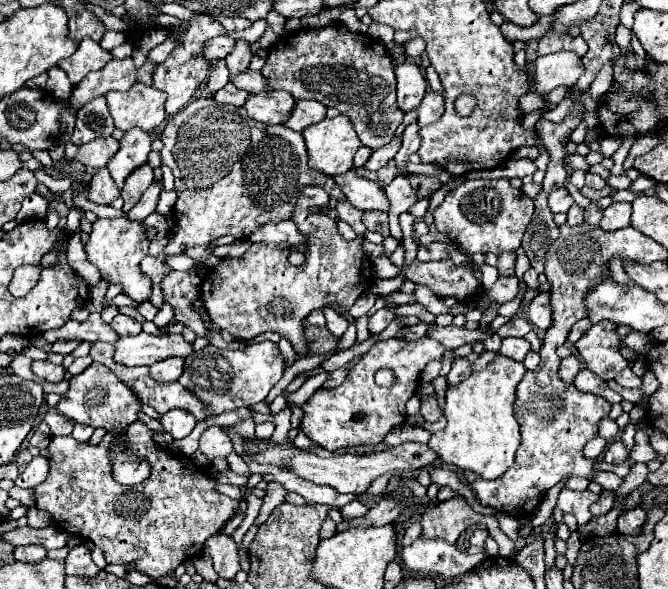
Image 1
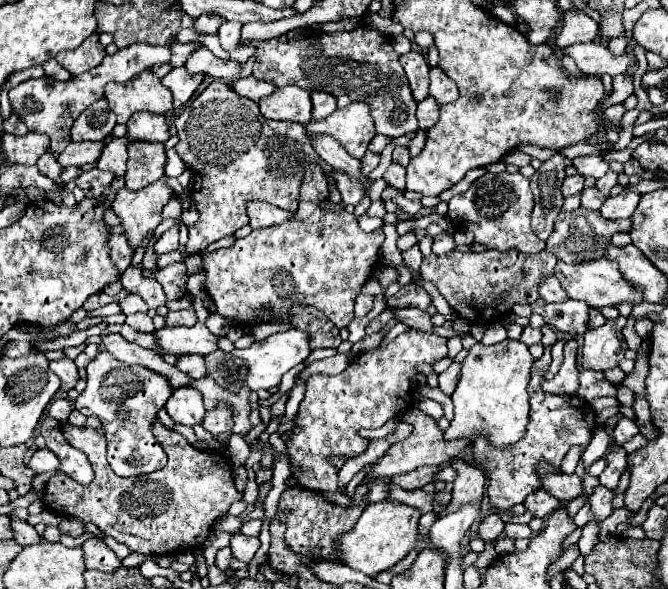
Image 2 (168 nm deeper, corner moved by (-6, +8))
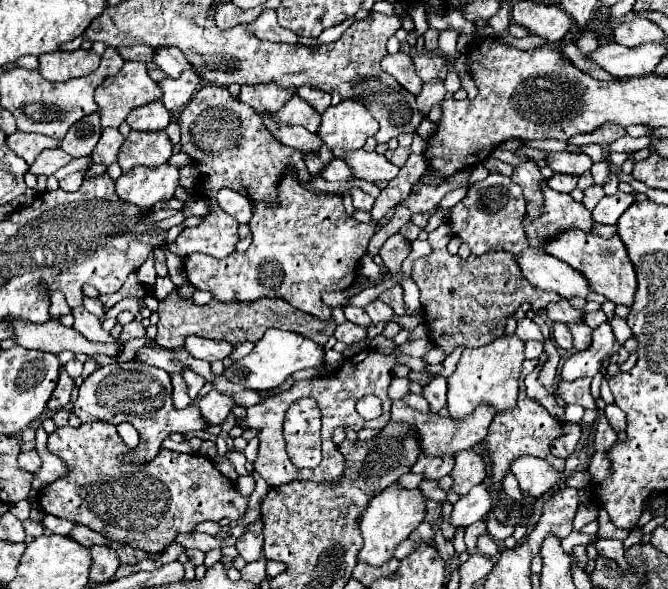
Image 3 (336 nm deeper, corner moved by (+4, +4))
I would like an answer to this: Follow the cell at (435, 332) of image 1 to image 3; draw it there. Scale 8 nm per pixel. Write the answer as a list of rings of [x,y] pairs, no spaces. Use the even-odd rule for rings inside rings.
[[[374,299],[372,303],[368,303],[368,305],[364,307],[364,311],[370,315],[370,319],[372,319],[374,325],[380,323],[380,321],[388,323],[388,321],[394,317],[394,311],[392,311],[386,303],[382,303],[380,299]]]

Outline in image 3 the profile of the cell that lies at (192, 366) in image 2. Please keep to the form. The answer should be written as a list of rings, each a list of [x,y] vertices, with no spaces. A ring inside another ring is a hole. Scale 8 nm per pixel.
[[[194,371],[182,373],[182,377],[184,377],[184,379],[186,379],[186,383],[188,383],[188,395],[190,395],[190,399],[196,399],[196,395],[198,395],[198,393],[200,393],[200,389],[204,387],[206,379],[204,379],[202,375],[194,373]]]

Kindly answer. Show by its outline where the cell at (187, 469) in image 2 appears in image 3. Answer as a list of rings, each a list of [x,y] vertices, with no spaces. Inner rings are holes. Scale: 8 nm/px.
[[[82,423],[78,429],[70,425],[60,427],[48,435],[46,447],[50,453],[60,455],[68,467],[68,473],[40,491],[40,507],[50,515],[82,523],[92,531],[134,549],[162,553],[178,533],[190,533],[202,521],[236,521],[246,513],[248,507],[248,497],[240,495],[234,481],[224,477],[208,457],[160,449],[160,453],[148,463],[122,463],[120,455],[124,453],[124,441],[110,423]]]

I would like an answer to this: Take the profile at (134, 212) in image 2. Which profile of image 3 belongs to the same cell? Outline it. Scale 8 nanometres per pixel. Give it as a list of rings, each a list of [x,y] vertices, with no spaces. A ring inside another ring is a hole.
[[[162,163],[158,167],[136,165],[128,173],[122,173],[116,181],[116,193],[124,201],[132,201],[140,207],[154,207],[162,201],[174,197],[176,187],[180,185],[180,167]]]

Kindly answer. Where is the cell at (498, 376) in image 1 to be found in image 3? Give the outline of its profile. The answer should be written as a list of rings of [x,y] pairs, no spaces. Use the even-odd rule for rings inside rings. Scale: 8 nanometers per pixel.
[[[516,335],[498,337],[478,349],[464,349],[456,371],[448,377],[448,411],[452,419],[462,419],[476,405],[488,403],[498,411],[512,409],[518,397],[518,377],[524,361],[524,341]]]

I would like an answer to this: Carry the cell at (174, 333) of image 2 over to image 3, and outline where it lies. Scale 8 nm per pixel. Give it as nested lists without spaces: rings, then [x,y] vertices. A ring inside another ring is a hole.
[[[188,337],[184,349],[196,359],[212,363],[216,359],[226,359],[234,351],[234,345],[230,345],[228,341],[208,341],[200,337]]]

